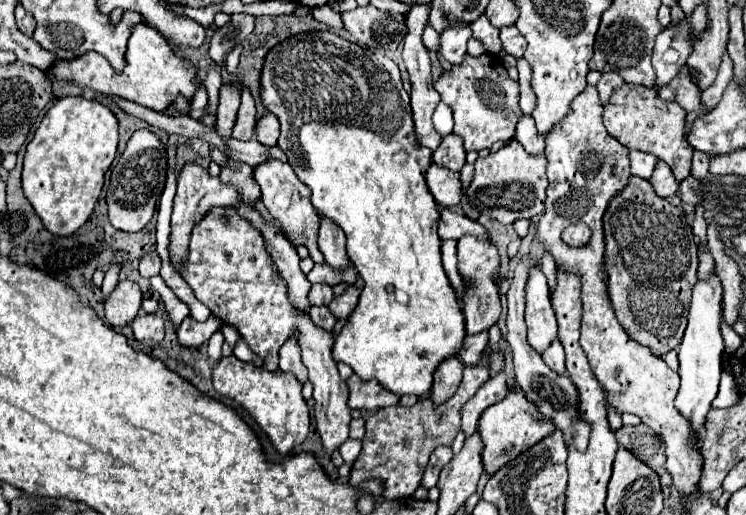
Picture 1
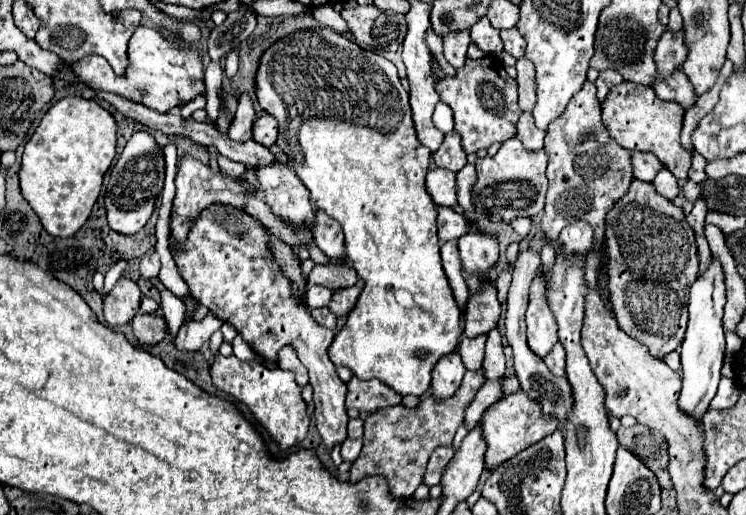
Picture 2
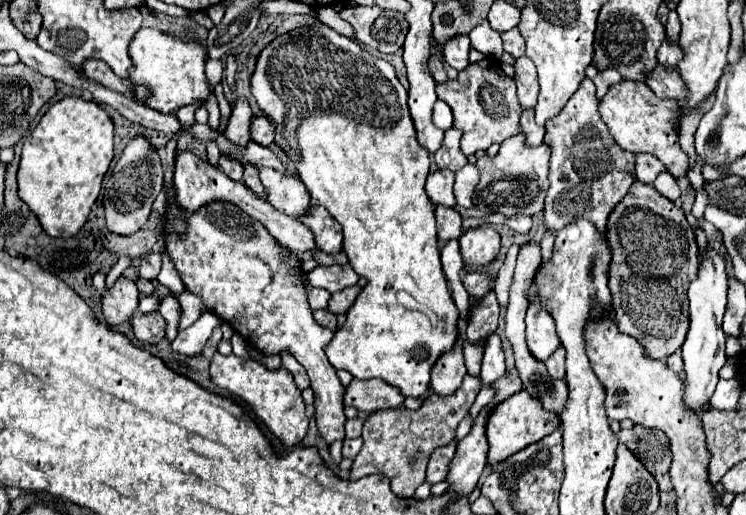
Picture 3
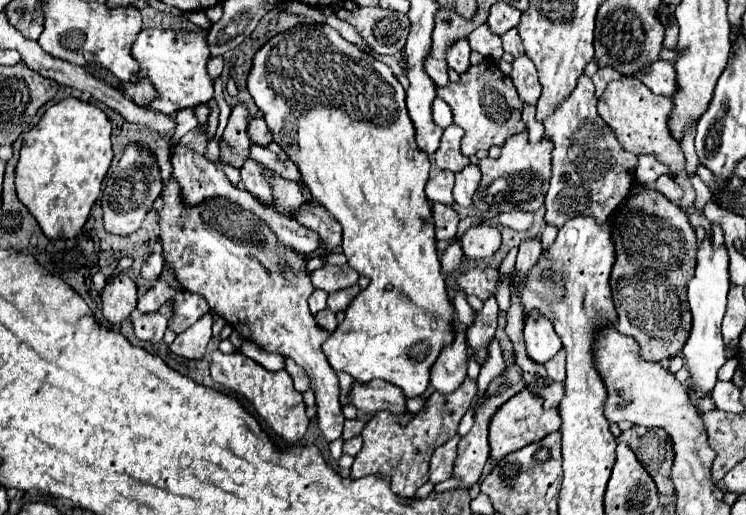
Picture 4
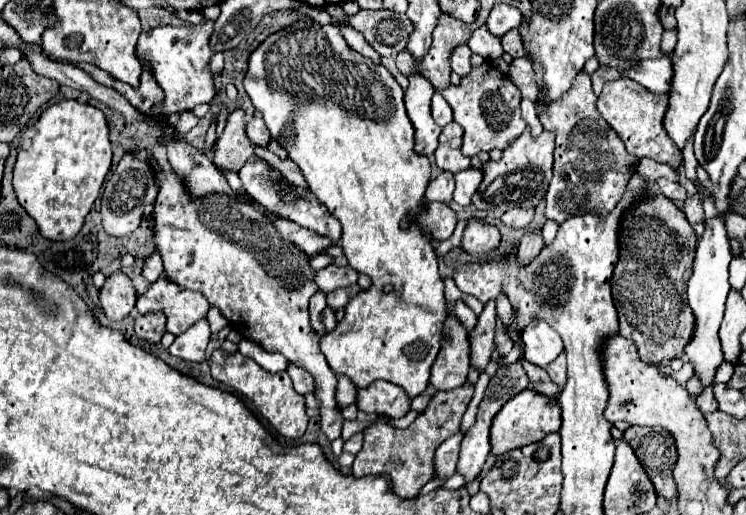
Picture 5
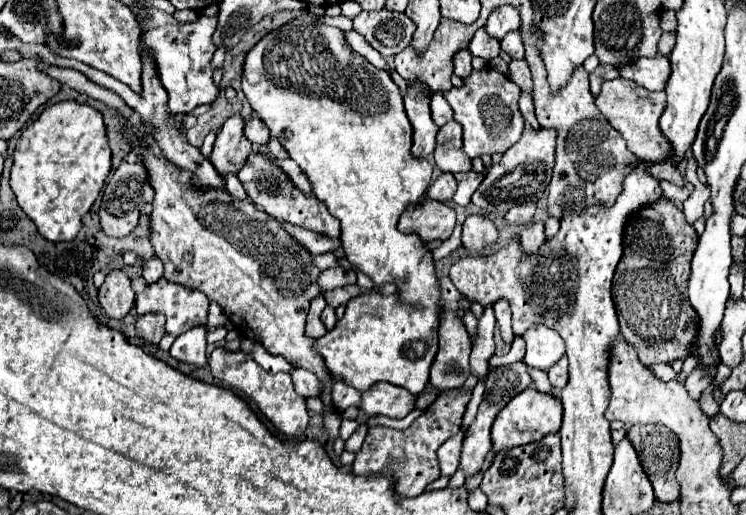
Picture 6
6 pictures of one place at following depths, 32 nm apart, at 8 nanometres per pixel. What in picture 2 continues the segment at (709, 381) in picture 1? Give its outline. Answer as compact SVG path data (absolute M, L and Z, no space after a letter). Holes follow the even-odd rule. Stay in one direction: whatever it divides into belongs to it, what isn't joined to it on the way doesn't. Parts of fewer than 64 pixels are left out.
M712 258L706 272L690 284L690 322L686 330L686 338L682 342L682 392L680 392L680 408L692 414L696 420L710 408L710 400L716 394L720 382L720 368L724 364L724 330L722 316L726 304L726 286L722 264Z

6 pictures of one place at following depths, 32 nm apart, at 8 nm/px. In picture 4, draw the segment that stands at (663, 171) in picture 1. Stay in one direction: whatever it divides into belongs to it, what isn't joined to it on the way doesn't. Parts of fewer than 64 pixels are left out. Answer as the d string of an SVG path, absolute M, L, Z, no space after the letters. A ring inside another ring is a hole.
M660 176L656 180L656 190L662 192L672 202L676 202L676 200L680 200L684 196L684 190L672 178L668 178L668 176Z

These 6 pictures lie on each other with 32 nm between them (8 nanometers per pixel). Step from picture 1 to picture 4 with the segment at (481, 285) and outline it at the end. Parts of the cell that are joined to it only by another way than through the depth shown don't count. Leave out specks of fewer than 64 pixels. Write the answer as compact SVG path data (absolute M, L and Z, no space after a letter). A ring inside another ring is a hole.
M476 224L464 232L460 244L468 258L490 258L500 248L500 232L490 224ZM488 298L484 302L482 312L476 314L476 322L468 328L468 346L474 350L474 360L484 366L488 358L488 346L496 332L496 318L498 318L498 304L496 298Z

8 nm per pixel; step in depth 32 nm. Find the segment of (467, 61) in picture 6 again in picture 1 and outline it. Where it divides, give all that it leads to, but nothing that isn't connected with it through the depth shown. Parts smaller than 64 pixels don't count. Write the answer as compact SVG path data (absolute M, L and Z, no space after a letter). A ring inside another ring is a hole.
M454 24L448 30L444 30L440 34L442 56L450 64L462 64L464 54L466 54L466 44L468 44L470 36L472 36L472 30L466 24Z

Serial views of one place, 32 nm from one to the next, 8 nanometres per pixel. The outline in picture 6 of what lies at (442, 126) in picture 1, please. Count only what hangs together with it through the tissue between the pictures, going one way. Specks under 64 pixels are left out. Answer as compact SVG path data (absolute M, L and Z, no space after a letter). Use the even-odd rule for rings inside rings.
M436 94L432 96L430 100L430 112L432 112L432 120L442 128L446 122L452 120L452 108L450 104L444 100L442 94Z

